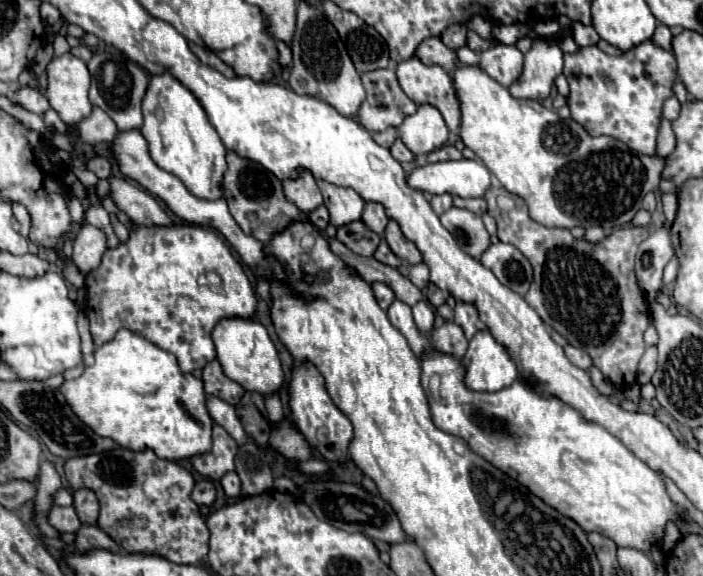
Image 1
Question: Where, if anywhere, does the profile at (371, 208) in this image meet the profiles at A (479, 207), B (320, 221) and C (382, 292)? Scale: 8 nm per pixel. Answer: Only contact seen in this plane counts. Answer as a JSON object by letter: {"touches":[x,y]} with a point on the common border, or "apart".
{"A":"apart","B":"apart","C":"apart"}

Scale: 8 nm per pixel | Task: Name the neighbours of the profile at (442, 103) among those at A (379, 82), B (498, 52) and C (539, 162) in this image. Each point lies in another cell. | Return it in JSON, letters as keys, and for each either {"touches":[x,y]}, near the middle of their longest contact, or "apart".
{"A":{"touches":[402,88]},"B":"apart","C":{"touches":[458,101]}}

